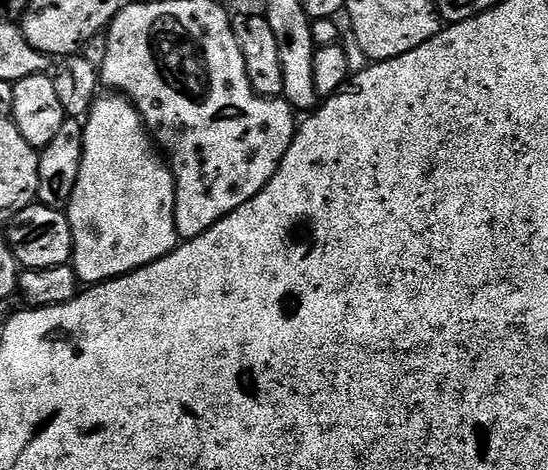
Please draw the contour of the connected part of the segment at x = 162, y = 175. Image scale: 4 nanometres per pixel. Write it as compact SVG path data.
M106 93L106 96L103 94L96 98L84 119L84 157L80 177L76 181L76 193L72 193L68 208L74 238L72 266L79 280L83 284L93 285L120 279L163 259L169 251L179 246L174 216L175 194L174 172L160 154L134 104L117 93Z

